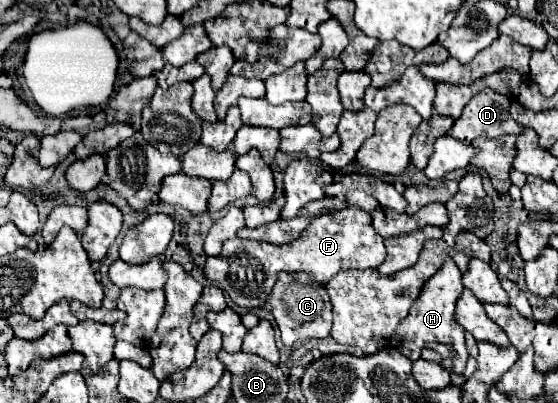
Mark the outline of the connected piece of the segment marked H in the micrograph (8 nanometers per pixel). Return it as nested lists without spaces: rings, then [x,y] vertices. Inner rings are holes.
[[[446,259],[444,265],[440,267],[438,273],[434,273],[422,287],[420,297],[416,299],[416,303],[412,305],[412,311],[408,315],[408,319],[404,319],[404,323],[400,323],[398,331],[396,331],[396,339],[398,339],[398,349],[400,353],[404,353],[408,359],[416,361],[420,359],[420,351],[424,349],[424,345],[428,341],[438,341],[438,343],[448,343],[454,347],[455,355],[443,358],[442,366],[449,373],[462,375],[468,360],[468,351],[466,343],[464,343],[464,327],[456,321],[454,315],[454,307],[456,307],[456,299],[462,293],[462,273],[456,267],[456,263],[452,259]]]

